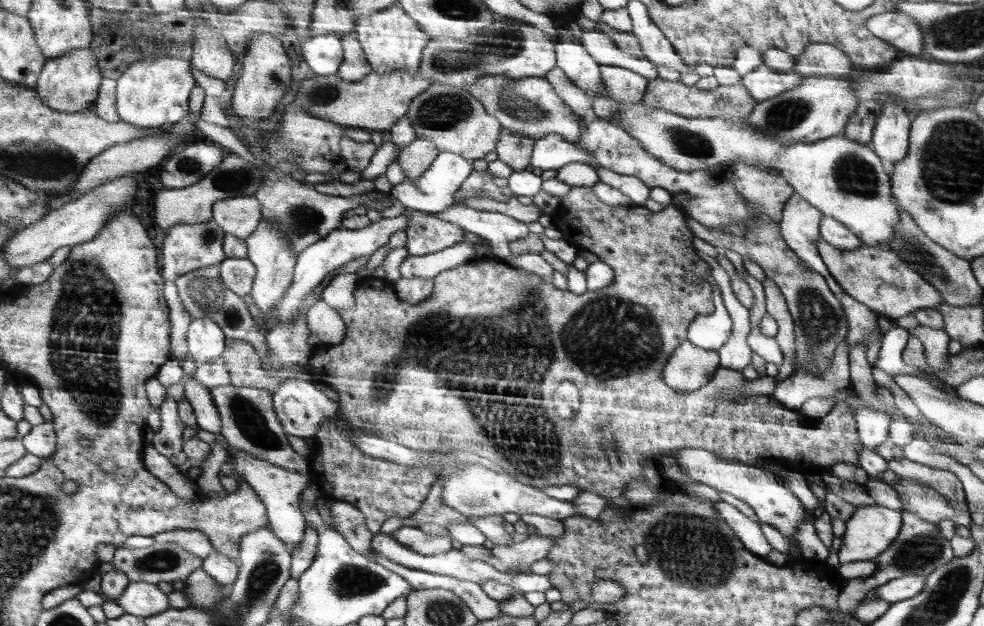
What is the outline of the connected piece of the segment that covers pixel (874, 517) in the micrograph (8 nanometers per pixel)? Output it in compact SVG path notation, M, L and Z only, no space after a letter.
M878 504L857 507L854 514L845 522L846 530L841 536L841 547L837 550L840 564L872 560L884 553L898 536L902 519L902 510L889 509Z

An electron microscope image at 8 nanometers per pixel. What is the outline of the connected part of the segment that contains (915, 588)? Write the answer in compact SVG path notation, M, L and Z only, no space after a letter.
M924 574L906 575L877 586L877 598L888 603L897 603L916 597L925 588L928 578Z

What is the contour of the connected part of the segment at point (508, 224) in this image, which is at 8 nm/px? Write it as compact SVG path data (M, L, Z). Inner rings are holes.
M454 204L446 212L433 214L436 219L482 236L489 242L495 258L504 260L509 254L508 243L529 235L526 223L516 221L500 212L478 211L462 204Z

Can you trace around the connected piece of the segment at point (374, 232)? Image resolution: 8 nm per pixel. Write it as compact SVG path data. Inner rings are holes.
M396 216L396 218L382 218L380 221L371 223L364 229L348 230L344 228L334 229L320 241L310 245L298 255L296 272L293 274L293 285L289 292L281 298L280 309L277 310L277 322L291 322L293 316L301 312L303 300L312 293L324 280L324 277L331 271L349 260L361 256L372 256L376 250L384 246L390 240L391 234L397 230L406 230L408 225L408 216Z

